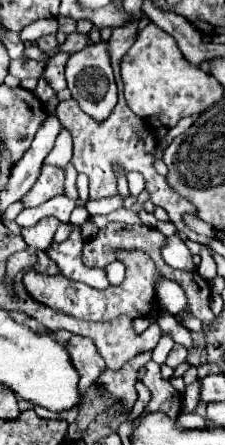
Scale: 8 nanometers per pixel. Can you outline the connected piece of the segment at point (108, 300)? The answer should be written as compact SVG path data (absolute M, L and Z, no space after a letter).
M121 252L121 254L117 254L117 258L127 266L127 276L125 276L121 286L109 286L107 290L95 290L95 288L91 288L87 284L67 280L61 274L59 276L47 276L47 274L39 274L35 270L25 272L23 284L25 284L27 292L37 302L41 302L41 304L45 304L45 306L49 306L49 308L53 308L57 312L79 318L79 320L107 322L107 320L113 320L113 318L117 318L121 314L127 314L127 316L131 316L135 320L139 316L145 316L149 308L157 306L155 296L153 296L153 284L159 278L159 274L155 270L155 264L143 252Z

